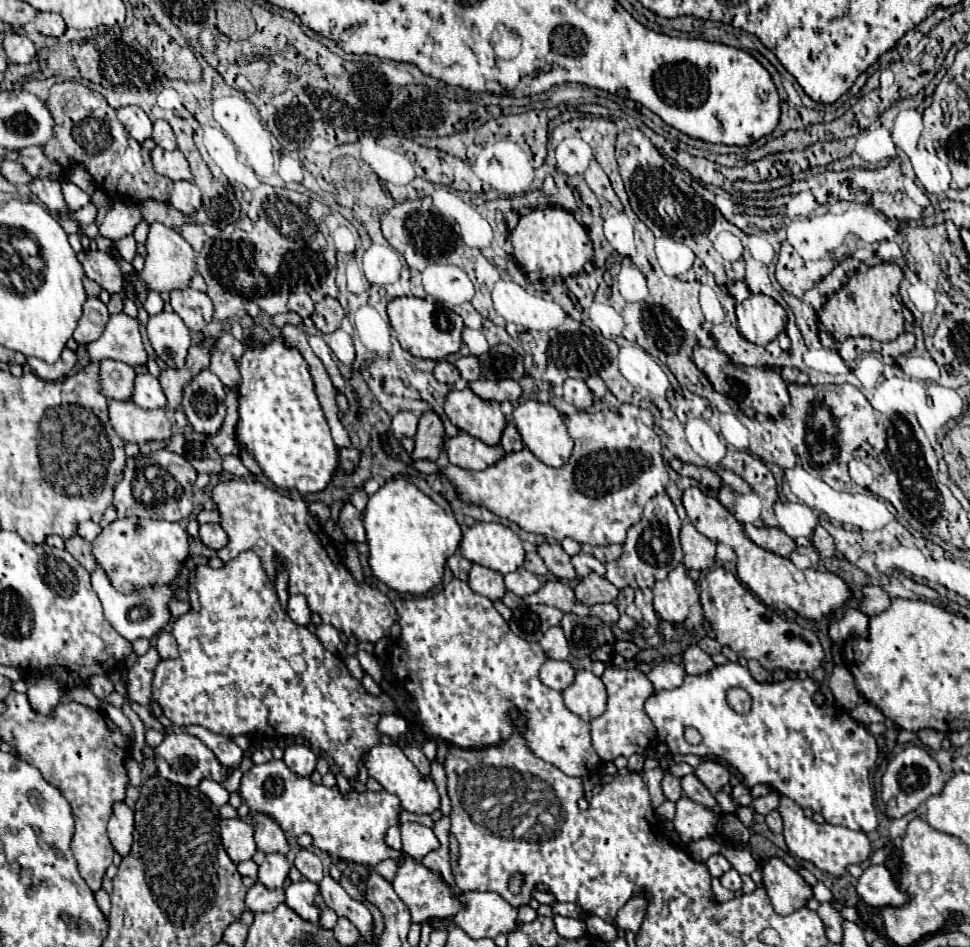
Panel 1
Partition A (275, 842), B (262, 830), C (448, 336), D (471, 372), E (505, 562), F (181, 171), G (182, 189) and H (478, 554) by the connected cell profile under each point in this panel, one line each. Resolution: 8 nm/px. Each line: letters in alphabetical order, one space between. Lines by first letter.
A B
C
D
E H
F
G

